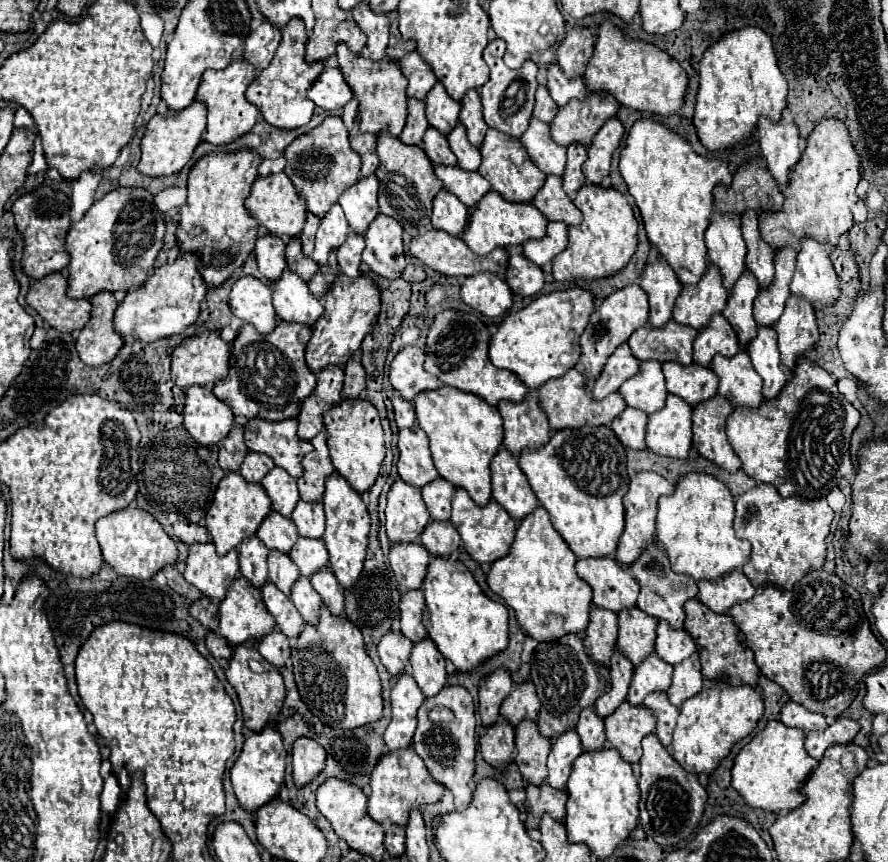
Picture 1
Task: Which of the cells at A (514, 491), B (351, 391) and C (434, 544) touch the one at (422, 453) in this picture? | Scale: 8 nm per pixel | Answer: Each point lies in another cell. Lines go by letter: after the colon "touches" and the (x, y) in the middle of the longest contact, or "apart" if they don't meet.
A: apart
B: apart
C: apart

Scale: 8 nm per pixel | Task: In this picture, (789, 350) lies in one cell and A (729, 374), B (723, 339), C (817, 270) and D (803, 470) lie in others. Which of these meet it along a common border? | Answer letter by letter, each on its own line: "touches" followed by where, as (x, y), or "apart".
A: apart
B: apart
C: touches (804, 298)
D: touches (795, 362)

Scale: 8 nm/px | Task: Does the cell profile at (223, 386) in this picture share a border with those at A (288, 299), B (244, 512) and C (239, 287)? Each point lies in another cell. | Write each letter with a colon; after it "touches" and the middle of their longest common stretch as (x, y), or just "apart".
A: touches (294, 321)
B: apart
C: touches (257, 329)

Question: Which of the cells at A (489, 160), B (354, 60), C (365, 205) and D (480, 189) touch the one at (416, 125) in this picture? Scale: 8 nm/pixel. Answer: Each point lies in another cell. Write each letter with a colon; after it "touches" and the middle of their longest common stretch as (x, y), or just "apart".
A: apart
B: touches (406, 117)
C: apart
D: apart

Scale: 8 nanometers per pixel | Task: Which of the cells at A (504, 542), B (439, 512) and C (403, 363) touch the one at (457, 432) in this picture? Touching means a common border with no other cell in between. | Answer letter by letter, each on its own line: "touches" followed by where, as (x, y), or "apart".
A: touches (472, 497)
B: touches (447, 480)
C: touches (423, 390)

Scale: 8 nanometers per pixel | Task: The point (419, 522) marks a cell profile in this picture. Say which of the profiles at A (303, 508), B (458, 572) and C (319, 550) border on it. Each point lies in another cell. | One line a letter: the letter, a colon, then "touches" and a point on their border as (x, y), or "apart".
A: apart
B: apart
C: apart

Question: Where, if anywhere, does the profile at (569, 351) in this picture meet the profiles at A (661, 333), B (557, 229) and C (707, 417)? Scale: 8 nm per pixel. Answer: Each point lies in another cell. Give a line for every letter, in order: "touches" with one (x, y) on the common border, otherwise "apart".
A: apart
B: apart
C: apart

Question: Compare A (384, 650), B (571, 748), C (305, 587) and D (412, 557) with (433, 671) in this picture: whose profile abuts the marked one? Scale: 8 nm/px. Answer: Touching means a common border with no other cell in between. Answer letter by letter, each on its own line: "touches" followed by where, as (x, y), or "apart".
A: touches (408, 657)
B: apart
C: apart
D: apart

